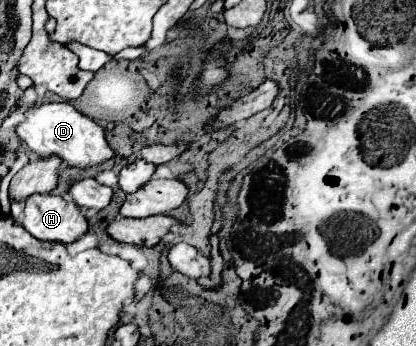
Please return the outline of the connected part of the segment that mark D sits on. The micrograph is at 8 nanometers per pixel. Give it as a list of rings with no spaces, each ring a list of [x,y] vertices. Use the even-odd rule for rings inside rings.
[[[68,102],[30,106],[26,110],[24,122],[20,122],[16,126],[16,134],[20,136],[20,140],[26,142],[26,146],[30,150],[40,152],[42,156],[58,154],[68,166],[76,166],[76,168],[96,166],[96,164],[102,164],[114,156],[112,148],[108,146],[108,142],[104,138],[104,128],[100,124],[96,124],[92,118],[78,112]]]

